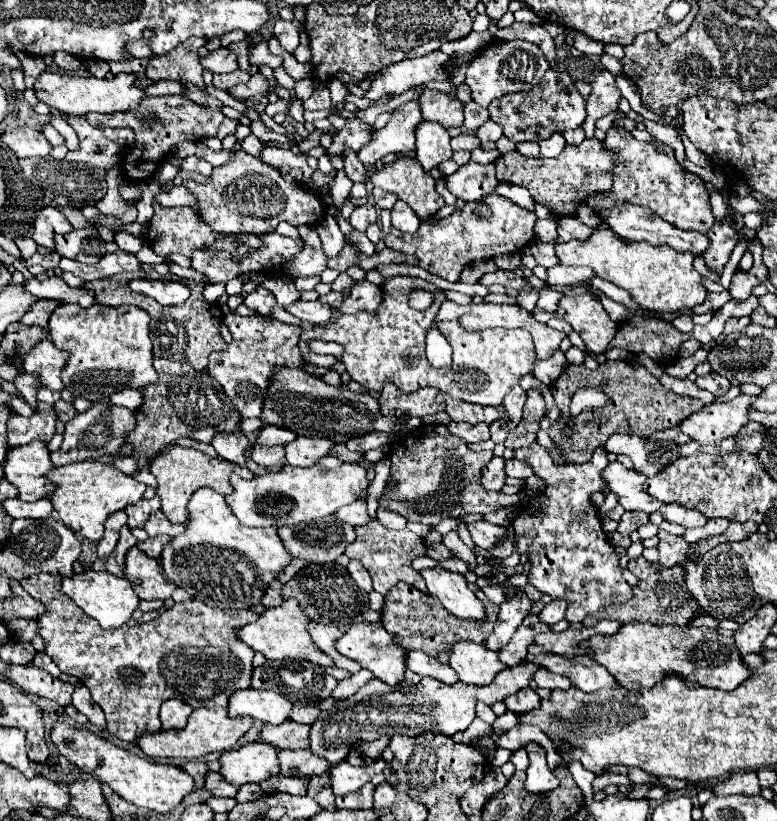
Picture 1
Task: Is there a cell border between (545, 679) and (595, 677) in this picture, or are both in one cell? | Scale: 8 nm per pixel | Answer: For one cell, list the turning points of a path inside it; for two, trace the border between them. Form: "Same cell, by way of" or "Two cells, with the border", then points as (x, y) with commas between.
Two cells, with the border (538, 667), (546, 668), (548, 671), (554, 672), (555, 674), (560, 674), (561, 676), (566, 676), (567, 678), (569, 678), (572, 685)

